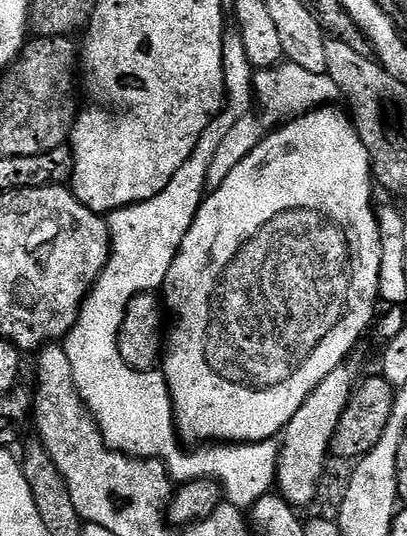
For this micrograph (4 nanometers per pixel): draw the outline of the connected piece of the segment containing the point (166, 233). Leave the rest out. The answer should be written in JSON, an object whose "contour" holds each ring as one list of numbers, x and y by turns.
{"contour":[[236,27,227,28,222,38,222,57,225,59,224,83,226,84,226,99,221,111,204,127,204,135,200,135,200,143,196,143,194,154,172,175,168,187,160,195,123,209,116,209,109,214,110,227,110,259,98,281,90,288,86,302,78,310,78,322,64,339,66,354,72,362,72,375,76,375,76,387,84,399,84,403,94,414,96,423,100,427,106,446,128,457,143,459,161,459,166,463,170,472,170,479,175,483,187,481,217,481,224,490,224,497,229,504,237,509,248,511,264,494,275,488,278,476,277,440,260,441,257,443,210,443,205,447,198,447,195,453,189,453,180,444,178,426,174,424,174,404,170,398,170,388,166,376,161,371,139,371,128,367,118,350,118,332,120,323,124,323,124,311,128,303,141,293,154,293,161,290,166,284,166,276,178,254,180,243,184,243,184,235,192,227,198,214,198,208,208,193,207,181,209,169,212,167,216,151,224,140,224,135,240,121,241,117,251,110,256,96,254,90,254,64,248,59,248,51,244,48,244,39]]}

